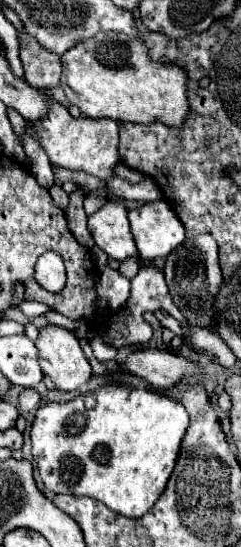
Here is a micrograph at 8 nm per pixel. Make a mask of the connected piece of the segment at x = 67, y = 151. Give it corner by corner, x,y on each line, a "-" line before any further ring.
54,103
48,117
32,127
28,125
28,129
38,133
38,141
54,165
74,171
84,171
102,181
110,181
116,175
114,169
120,163
118,155
120,125
114,123
112,119
86,119
86,117
74,119
66,107

